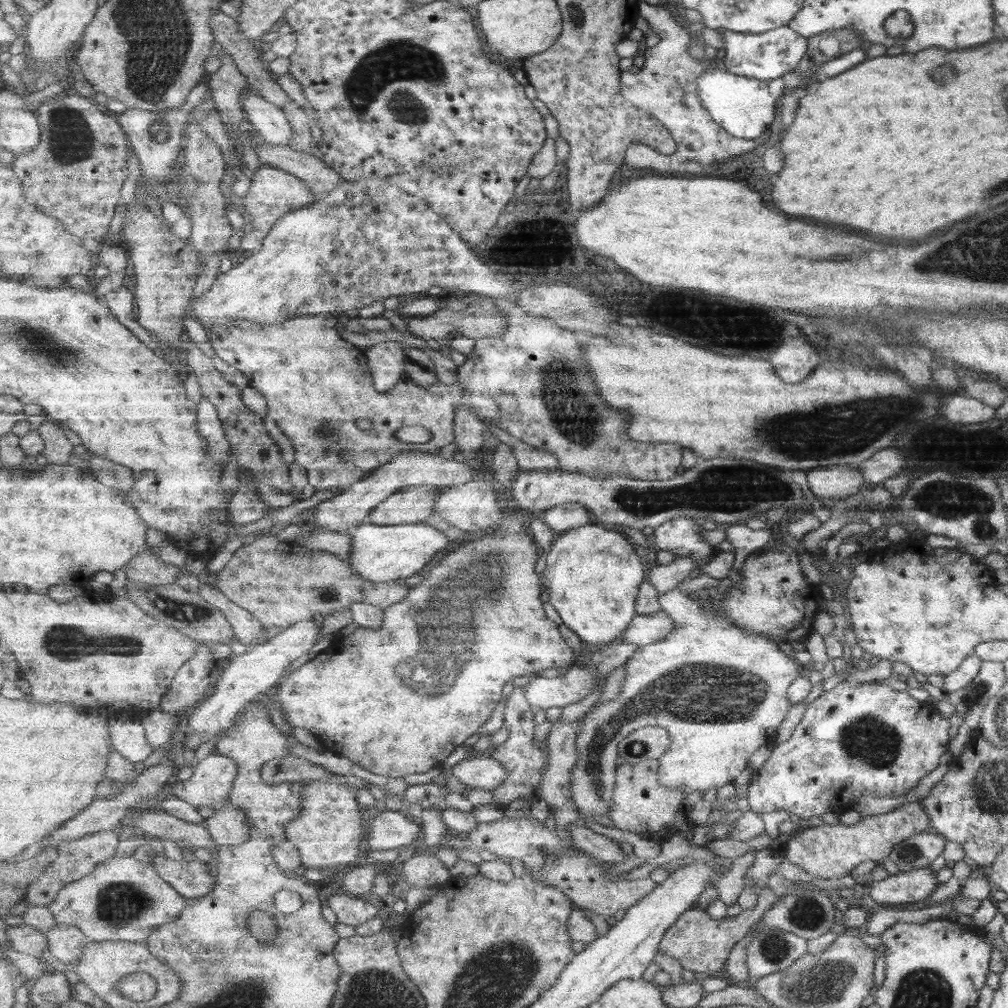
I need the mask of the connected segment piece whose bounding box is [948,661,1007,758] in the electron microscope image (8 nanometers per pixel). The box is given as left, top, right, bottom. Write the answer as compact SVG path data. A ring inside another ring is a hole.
M982 661L978 675L967 688L948 694L948 701L964 719L958 735L949 743L948 752L955 758L966 750L971 731L977 730L984 707L998 695L1006 681L1003 663Z

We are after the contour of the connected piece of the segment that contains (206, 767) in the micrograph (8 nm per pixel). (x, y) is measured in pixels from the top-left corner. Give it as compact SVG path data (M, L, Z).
M214 751L199 762L190 779L174 781L169 790L194 806L217 808L231 798L238 773L236 759Z

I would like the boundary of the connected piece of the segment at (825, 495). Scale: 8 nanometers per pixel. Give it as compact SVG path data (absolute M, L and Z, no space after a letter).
M832 465L805 472L809 488L817 499L846 500L866 484L856 466Z

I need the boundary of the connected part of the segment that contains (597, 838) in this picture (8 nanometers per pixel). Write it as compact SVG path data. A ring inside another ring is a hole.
M574 824L570 828L573 841L580 848L597 856L600 860L609 863L624 862L630 855L622 851L620 842L615 841L604 834L598 834L583 824Z

